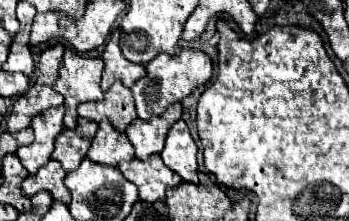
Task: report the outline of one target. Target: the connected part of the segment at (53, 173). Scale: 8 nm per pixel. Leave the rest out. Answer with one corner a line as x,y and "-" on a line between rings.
50,161
48,165
40,167
40,171
36,175
26,177
26,181
22,183
22,193
32,197
34,193
46,189
46,191
52,193
54,201
60,201
60,203
68,205
70,193
64,185
64,177
66,177
66,171
56,161

